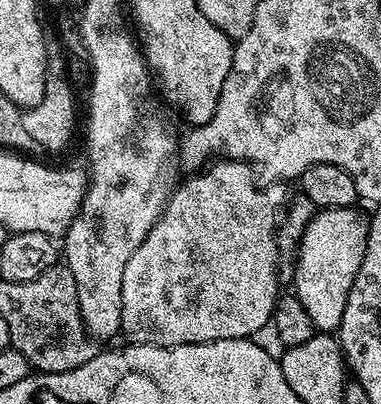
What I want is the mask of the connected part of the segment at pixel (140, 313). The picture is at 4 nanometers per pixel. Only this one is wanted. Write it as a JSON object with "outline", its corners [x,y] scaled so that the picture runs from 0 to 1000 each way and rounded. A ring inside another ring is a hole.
{"outline":[[[572,394],[546,411],[530,413],[522,431],[507,436],[486,458],[451,478],[433,525],[407,550],[407,559],[386,579],[386,589],[344,629],[333,658],[323,668],[323,777],[318,780],[318,822],[331,844],[354,851],[415,851],[423,861],[457,861],[472,851],[551,851],[556,842],[638,842],[659,837],[690,807],[717,790],[717,762],[727,752],[727,552],[738,545],[738,512],[748,505],[745,463],[706,460],[693,475],[675,465],[677,438],[667,418],[638,396]]]}

